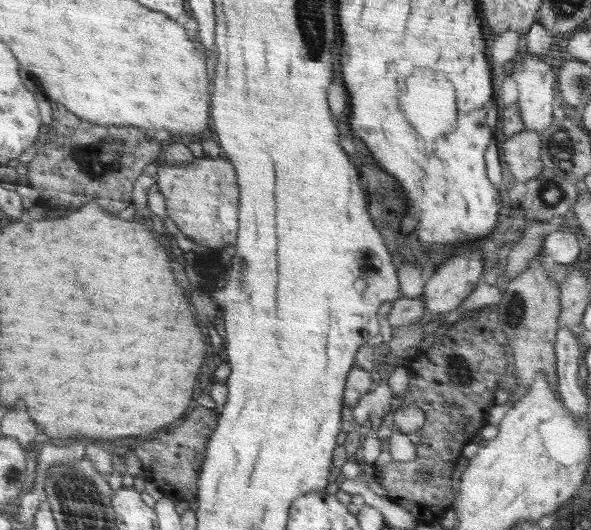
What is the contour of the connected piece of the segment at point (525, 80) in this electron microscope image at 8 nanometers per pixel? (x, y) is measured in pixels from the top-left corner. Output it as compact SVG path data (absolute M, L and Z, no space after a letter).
M529 52L520 61L516 62L512 70L511 77L518 83L520 118L524 128L543 130L551 128L552 122L552 102L554 102L554 86L556 86L556 74L548 64L544 64L545 56L533 56Z

